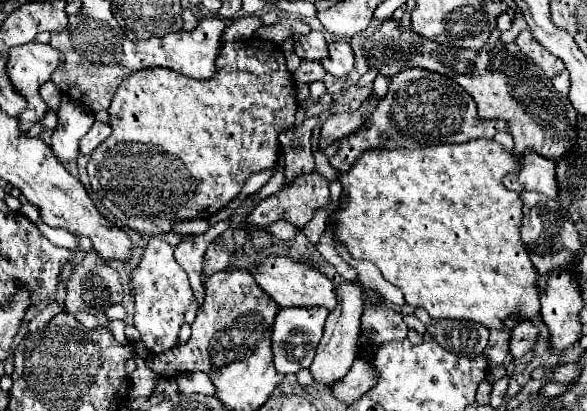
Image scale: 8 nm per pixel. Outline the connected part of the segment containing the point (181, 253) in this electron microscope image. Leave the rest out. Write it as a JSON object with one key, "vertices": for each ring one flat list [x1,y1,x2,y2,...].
{"vertices":[[215,224,205,234,185,236,183,242,173,248,177,264,181,264,181,268,189,274,189,282,191,282,195,300,199,304,203,304,203,300,205,300,205,288,203,288,201,280,199,280,199,276,201,276,201,260,203,260,203,254,207,250,207,246,209,246,209,240,215,240,219,234,221,234,221,230]]}

